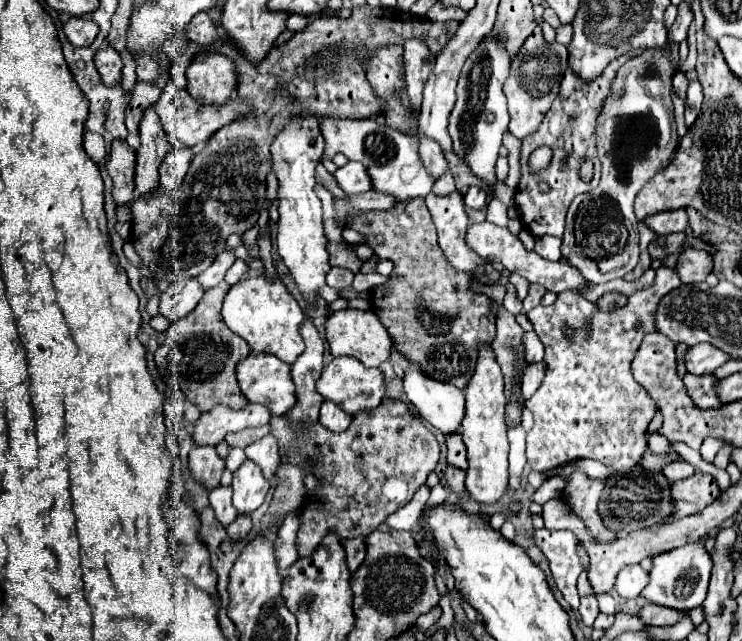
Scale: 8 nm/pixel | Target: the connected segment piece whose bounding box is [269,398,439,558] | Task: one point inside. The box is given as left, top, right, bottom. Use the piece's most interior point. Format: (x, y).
(367, 472)

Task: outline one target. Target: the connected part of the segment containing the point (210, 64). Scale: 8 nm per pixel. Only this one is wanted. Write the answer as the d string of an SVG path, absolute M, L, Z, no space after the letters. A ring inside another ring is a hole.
M205 52L187 68L187 92L199 104L221 106L231 100L237 88L237 78L233 60L217 52Z

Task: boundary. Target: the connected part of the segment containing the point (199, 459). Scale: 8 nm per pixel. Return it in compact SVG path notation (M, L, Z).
M193 446L189 452L189 472L195 482L199 482L205 490L213 490L219 486L221 472L225 470L225 462L217 456L213 446Z

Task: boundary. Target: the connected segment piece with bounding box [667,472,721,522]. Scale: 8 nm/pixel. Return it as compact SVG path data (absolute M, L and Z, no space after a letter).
M695 472L691 478L673 482L671 494L677 500L675 500L675 514L667 522L701 512L705 506L709 506L719 498L721 490L717 486L717 480L711 474Z

